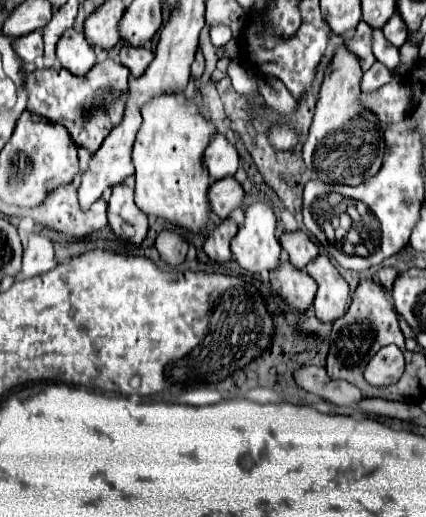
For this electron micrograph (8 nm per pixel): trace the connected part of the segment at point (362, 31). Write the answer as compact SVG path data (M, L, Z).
M360 21L354 35L346 39L346 47L360 59L362 71L368 71L376 63L376 57L372 53L372 31L374 29L368 23Z

